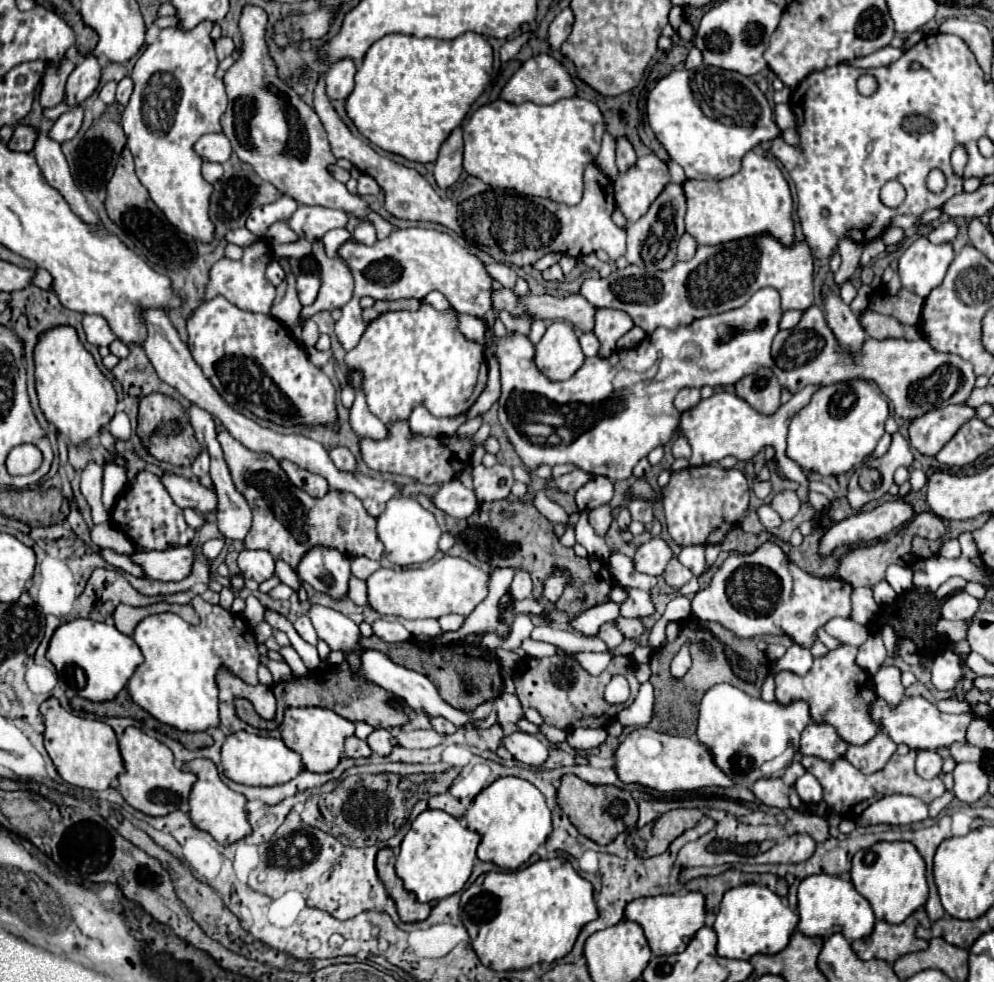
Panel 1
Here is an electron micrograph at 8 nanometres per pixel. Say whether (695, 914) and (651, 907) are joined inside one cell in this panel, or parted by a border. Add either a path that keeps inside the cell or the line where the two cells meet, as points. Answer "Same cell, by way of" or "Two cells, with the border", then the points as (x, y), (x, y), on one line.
Same cell, by way of (673, 915)

